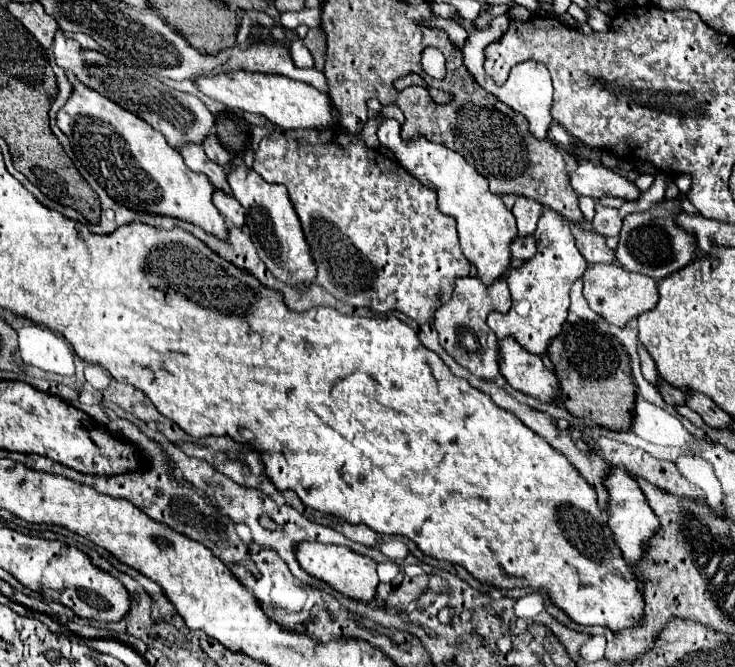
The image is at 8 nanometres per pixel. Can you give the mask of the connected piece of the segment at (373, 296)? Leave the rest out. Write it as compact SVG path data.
M332 126L328 130L290 130L290 132L274 132L270 134L268 138L264 138L258 146L258 150L254 152L254 172L258 172L266 182L270 184L284 184L288 188L288 194L290 194L290 200L296 208L296 214L302 222L302 228L304 228L304 234L306 234L306 240L312 248L312 256L314 256L314 262L318 266L318 276L316 276L316 284L322 286L324 290L328 290L332 296L336 296L338 300L346 302L346 304L352 304L352 306L366 306L374 312L402 312L410 318L414 318L418 324L424 324L428 322L438 304L444 304L444 300L450 298L450 294L454 292L454 280L456 278L462 278L462 276L468 276L470 272L470 262L468 258L464 256L460 244L458 244L458 232L456 232L456 224L454 224L454 218L448 218L444 216L442 212L438 212L438 204L436 204L436 194L426 188L424 184L420 184L414 176L410 176L404 168L400 168L398 162L390 162L390 158L382 156L380 152L376 150L368 150L362 140L350 140L340 126Z

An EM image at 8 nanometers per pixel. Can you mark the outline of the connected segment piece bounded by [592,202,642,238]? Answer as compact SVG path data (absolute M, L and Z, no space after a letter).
M626 202L624 206L620 208L604 208L604 206L598 206L596 208L596 216L592 220L592 232L596 234L602 234L602 236L618 236L620 228L622 228L622 218L626 214L632 214L632 212L642 212L640 204L636 202Z

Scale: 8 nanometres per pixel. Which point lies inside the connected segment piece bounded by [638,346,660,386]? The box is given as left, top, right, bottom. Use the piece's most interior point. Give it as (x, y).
(648, 367)

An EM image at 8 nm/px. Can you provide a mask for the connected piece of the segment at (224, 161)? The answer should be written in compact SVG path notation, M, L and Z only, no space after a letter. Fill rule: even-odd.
M210 134L202 146L204 146L206 156L208 156L212 162L216 162L218 166L222 166L222 168L226 168L226 170L230 170L230 168L234 166L234 164L232 164L232 154L224 150L224 146L218 142L218 138L216 138L214 134Z

